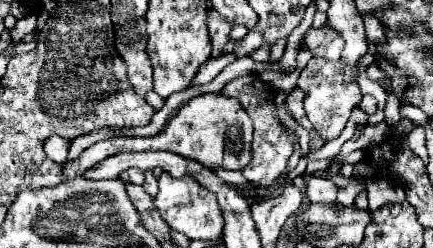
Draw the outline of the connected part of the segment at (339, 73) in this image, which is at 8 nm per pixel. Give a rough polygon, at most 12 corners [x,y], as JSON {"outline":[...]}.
{"outline":[[313,57],[299,73],[305,111],[335,139],[363,93],[343,61]]}

